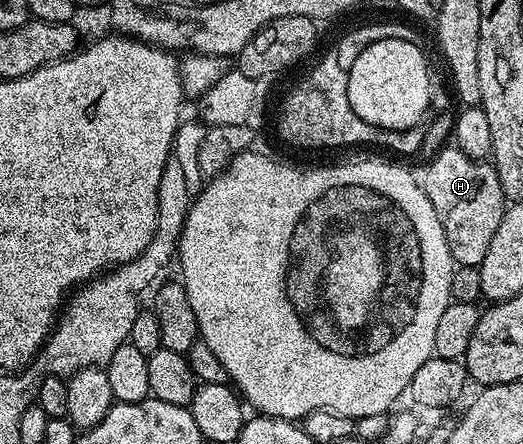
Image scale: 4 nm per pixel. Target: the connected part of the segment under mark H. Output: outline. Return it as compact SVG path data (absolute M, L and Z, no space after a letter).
M447 145L425 169L427 172L421 175L423 192L433 201L433 209L437 209L437 221L445 229L449 253L460 268L478 268L485 253L489 253L489 241L493 241L493 233L497 233L505 210L501 181L494 166L487 161L469 159L458 147Z

